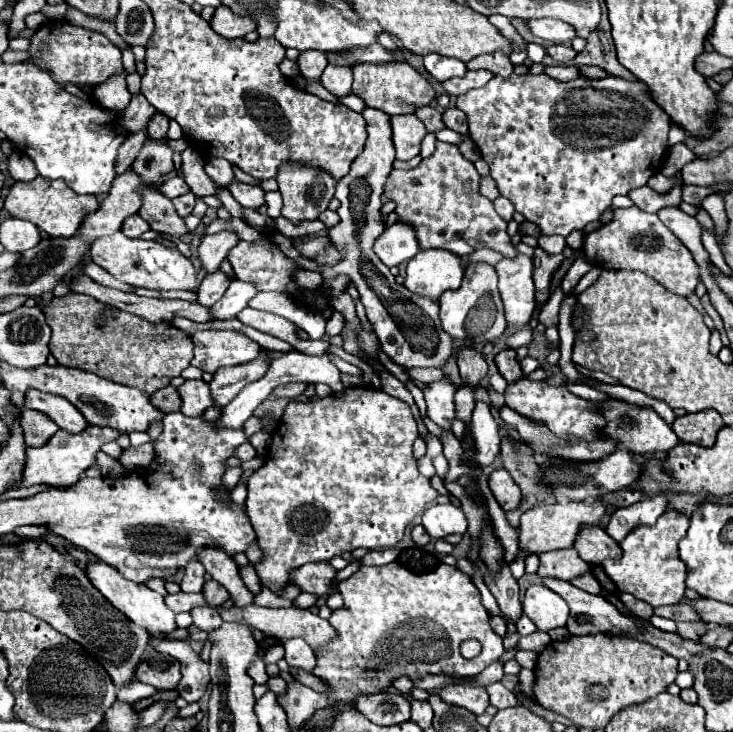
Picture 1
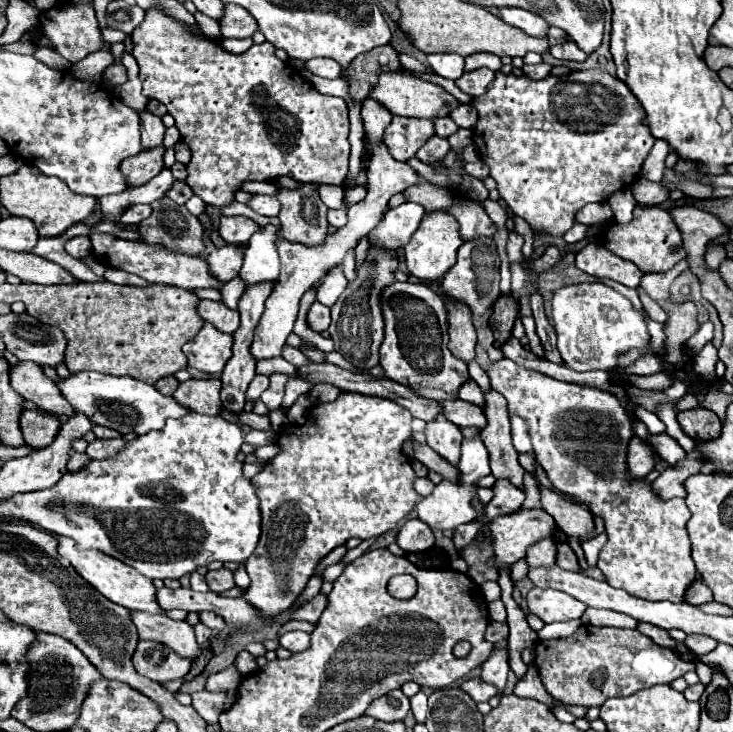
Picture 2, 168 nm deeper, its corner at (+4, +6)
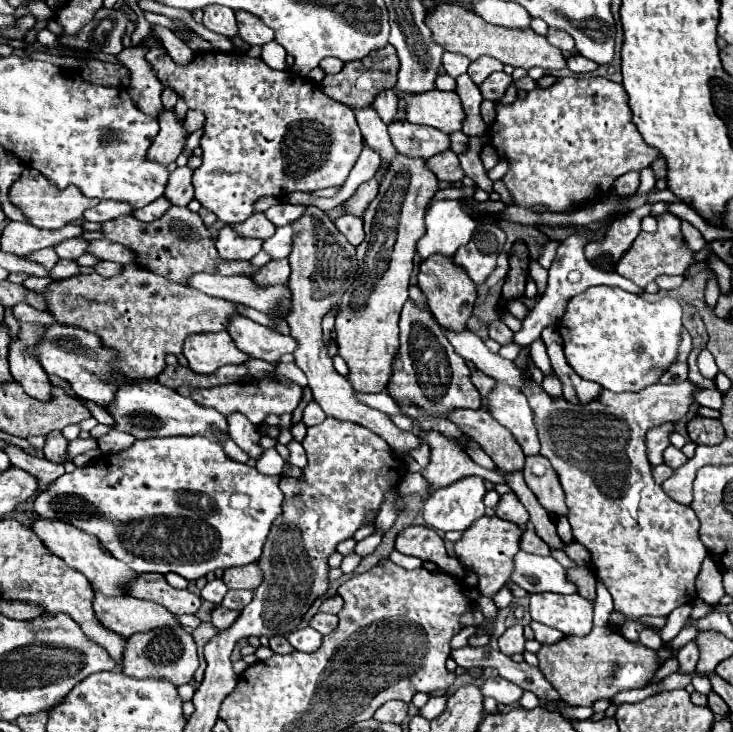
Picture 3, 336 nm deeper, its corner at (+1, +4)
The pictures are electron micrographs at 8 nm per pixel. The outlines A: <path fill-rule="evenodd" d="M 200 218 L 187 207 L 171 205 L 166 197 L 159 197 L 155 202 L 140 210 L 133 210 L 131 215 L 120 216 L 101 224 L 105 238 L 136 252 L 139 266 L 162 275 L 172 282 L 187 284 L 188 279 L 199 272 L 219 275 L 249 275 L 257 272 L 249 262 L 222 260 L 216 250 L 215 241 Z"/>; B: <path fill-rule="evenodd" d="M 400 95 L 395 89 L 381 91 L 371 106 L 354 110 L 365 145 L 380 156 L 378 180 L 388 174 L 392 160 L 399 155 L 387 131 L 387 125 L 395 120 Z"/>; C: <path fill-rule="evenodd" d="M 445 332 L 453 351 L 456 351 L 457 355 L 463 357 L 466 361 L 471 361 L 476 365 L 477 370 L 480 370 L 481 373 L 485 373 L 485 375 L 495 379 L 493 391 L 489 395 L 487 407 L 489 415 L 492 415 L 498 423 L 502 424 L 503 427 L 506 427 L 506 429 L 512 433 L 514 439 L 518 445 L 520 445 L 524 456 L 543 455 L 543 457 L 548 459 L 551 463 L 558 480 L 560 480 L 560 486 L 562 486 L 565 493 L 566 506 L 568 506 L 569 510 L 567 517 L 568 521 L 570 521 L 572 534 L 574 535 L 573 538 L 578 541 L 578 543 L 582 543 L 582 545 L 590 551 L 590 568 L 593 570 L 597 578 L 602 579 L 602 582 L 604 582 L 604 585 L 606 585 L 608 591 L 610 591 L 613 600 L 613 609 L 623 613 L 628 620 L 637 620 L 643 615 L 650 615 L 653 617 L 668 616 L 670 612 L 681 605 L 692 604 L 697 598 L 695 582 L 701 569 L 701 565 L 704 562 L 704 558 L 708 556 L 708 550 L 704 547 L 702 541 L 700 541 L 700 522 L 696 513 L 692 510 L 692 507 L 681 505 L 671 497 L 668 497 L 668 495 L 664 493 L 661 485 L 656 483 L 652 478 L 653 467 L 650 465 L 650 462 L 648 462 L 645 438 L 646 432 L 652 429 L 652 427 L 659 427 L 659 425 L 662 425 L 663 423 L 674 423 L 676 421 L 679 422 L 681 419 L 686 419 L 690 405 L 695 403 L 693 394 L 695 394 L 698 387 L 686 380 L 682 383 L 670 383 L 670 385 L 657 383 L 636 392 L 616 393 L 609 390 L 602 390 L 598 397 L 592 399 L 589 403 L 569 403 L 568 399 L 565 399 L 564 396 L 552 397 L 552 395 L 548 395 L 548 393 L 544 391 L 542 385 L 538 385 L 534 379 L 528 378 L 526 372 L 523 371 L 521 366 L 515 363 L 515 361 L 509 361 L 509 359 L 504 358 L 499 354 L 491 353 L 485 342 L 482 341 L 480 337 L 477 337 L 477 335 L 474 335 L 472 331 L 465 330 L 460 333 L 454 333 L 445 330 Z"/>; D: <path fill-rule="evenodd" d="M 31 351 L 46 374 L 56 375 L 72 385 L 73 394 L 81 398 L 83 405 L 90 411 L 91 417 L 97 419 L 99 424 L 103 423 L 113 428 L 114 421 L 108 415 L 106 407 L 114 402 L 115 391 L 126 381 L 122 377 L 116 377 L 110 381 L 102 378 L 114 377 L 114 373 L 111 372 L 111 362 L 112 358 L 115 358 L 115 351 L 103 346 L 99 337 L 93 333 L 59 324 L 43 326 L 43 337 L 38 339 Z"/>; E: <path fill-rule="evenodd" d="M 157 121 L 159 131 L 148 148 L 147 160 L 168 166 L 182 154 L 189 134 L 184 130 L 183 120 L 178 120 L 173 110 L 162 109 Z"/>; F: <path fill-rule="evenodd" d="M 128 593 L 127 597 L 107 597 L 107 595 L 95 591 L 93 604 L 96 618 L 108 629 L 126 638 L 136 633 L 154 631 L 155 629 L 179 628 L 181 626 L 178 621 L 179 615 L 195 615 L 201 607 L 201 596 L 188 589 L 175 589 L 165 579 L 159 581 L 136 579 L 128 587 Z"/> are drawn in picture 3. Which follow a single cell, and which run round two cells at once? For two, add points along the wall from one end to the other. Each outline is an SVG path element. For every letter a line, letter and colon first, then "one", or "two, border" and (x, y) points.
A: two, border (171, 205), (160, 216), (151, 221), (141, 221), (131, 215)
B: two, border (371, 105), (371, 108), (386, 126)
C: two, border (495, 382), (505, 382), (522, 392), (531, 409), (532, 422), (540, 446), (539, 454)
D: two, border (81, 399), (88, 399), (105, 407)
E: one
F: two, border (129, 596), (160, 604), (177, 618)

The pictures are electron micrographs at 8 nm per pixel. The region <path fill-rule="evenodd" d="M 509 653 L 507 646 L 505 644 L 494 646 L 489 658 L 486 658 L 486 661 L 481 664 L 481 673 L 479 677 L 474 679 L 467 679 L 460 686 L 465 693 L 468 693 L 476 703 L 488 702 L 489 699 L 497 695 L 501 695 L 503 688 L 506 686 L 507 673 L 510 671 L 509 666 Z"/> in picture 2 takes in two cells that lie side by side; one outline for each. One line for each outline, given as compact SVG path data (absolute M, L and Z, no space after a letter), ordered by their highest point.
M505 644L494 646L489 658L481 664L481 679L492 683L499 689L499 695L502 694L506 686L507 673L510 671L509 653Z
M481 676L474 679L467 679L460 686L465 693L468 693L476 703L488 702L489 699L499 695L499 689L492 683L481 679Z

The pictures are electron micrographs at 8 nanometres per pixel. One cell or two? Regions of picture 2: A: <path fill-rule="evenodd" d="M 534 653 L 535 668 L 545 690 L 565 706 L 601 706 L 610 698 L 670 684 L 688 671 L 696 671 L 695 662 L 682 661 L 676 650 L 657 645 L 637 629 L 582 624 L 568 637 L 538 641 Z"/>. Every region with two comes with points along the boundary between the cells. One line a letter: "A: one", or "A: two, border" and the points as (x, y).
A: one

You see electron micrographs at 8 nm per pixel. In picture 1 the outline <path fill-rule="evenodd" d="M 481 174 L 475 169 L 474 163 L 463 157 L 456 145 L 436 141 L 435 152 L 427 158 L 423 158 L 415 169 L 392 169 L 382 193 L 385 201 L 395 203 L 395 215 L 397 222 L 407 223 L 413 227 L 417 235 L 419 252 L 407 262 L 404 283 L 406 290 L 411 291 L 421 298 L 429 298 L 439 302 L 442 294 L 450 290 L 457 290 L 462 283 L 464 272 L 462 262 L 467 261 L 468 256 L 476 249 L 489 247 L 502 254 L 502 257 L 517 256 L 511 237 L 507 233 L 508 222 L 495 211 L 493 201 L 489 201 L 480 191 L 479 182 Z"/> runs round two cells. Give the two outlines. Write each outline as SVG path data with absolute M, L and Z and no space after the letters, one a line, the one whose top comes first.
M436 141L435 152L423 158L415 169L392 169L382 193L385 201L395 203L397 222L407 223L413 227L417 235L419 250L441 249L457 255L461 260L467 261L468 256L476 249L489 247L502 254L502 257L517 256L511 237L507 233L508 222L495 211L493 201L489 201L480 191L479 182L481 174L475 169L474 163L463 157L456 145Z
M420 250L407 262L407 276L402 286L421 298L439 302L442 294L457 290L461 285L464 277L462 262L453 252Z

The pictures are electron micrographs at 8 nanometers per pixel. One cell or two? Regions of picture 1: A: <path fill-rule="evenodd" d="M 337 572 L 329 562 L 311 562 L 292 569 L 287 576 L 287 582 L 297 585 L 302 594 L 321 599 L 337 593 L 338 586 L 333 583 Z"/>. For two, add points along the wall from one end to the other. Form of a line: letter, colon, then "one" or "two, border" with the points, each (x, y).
A: one

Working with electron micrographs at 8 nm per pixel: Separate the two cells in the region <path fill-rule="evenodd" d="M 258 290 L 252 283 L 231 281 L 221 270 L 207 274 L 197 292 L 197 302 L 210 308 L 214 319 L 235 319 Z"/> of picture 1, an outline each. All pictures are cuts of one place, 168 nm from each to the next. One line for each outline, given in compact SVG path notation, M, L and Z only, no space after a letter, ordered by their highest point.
M221 270L215 271L213 274L207 274L200 283L196 303L203 307L212 308L222 299L231 282Z
M235 278L229 288L226 288L222 299L210 308L210 315L214 319L235 319L244 310L258 290L252 283L241 282Z

